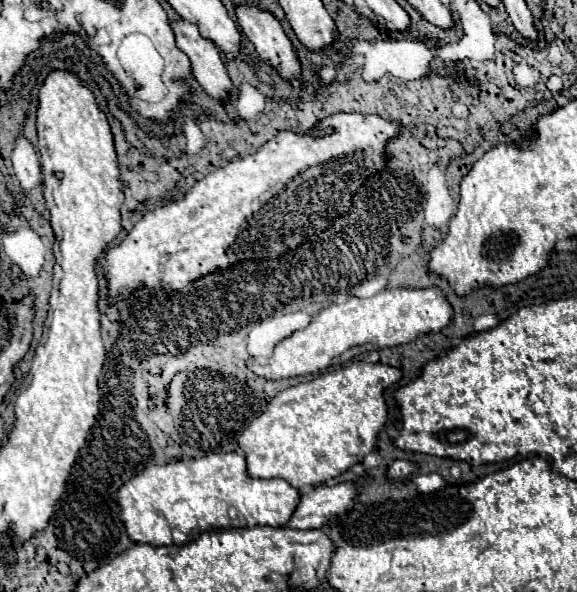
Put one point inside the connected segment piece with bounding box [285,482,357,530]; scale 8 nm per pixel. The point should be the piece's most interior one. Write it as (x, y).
(316, 507)

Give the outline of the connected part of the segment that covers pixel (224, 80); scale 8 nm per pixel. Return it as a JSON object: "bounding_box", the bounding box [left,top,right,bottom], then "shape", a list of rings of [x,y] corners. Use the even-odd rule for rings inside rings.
{"bounding_box":[171,20,231,100],"shape":[[[173,20],[171,30],[175,34],[177,46],[189,56],[193,76],[199,82],[199,86],[213,98],[225,100],[227,90],[231,88],[231,80],[227,76],[225,64],[221,60],[221,52],[213,44],[213,40],[207,40],[201,36],[199,26],[191,24],[187,20]]]}

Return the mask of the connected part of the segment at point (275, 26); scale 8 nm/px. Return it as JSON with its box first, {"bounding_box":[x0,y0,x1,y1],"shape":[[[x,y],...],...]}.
{"bounding_box":[235,4,299,84],"shape":[[[241,4],[235,8],[237,22],[243,34],[253,42],[257,54],[269,60],[271,66],[291,84],[299,84],[299,62],[291,40],[285,36],[279,20],[257,4]]]}

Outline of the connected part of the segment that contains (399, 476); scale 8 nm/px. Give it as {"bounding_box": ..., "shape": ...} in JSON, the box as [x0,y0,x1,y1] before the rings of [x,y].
{"bounding_box":[389,460,415,480],"shape":[[[395,460],[391,466],[389,466],[389,478],[393,480],[407,480],[409,474],[415,470],[415,466],[407,460]]]}

